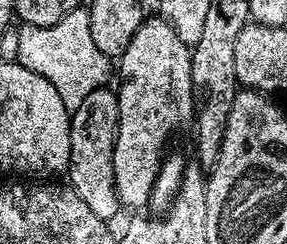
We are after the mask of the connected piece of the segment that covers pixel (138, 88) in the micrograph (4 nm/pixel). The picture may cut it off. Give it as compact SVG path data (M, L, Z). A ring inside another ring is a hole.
M162 17L145 18L144 23L138 29L138 33L134 33L134 37L130 41L130 45L126 45L126 49L118 56L120 63L120 87L118 86L118 133L114 141L114 185L116 186L116 196L120 198L121 204L125 208L136 207L132 209L144 209L148 206L148 198L150 197L150 189L154 185L154 177L158 177L158 169L160 161L166 154L166 148L169 146L168 138L183 125L184 122L191 120L194 115L194 103L192 107L192 91L194 92L194 84L192 81L192 52L190 47L182 41L182 37L178 37L178 33L174 33L174 29Z

